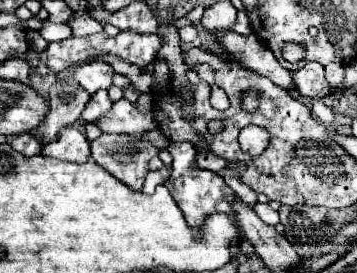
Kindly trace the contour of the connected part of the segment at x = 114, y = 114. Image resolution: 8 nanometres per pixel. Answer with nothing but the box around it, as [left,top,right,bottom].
[97,99,157,135]

